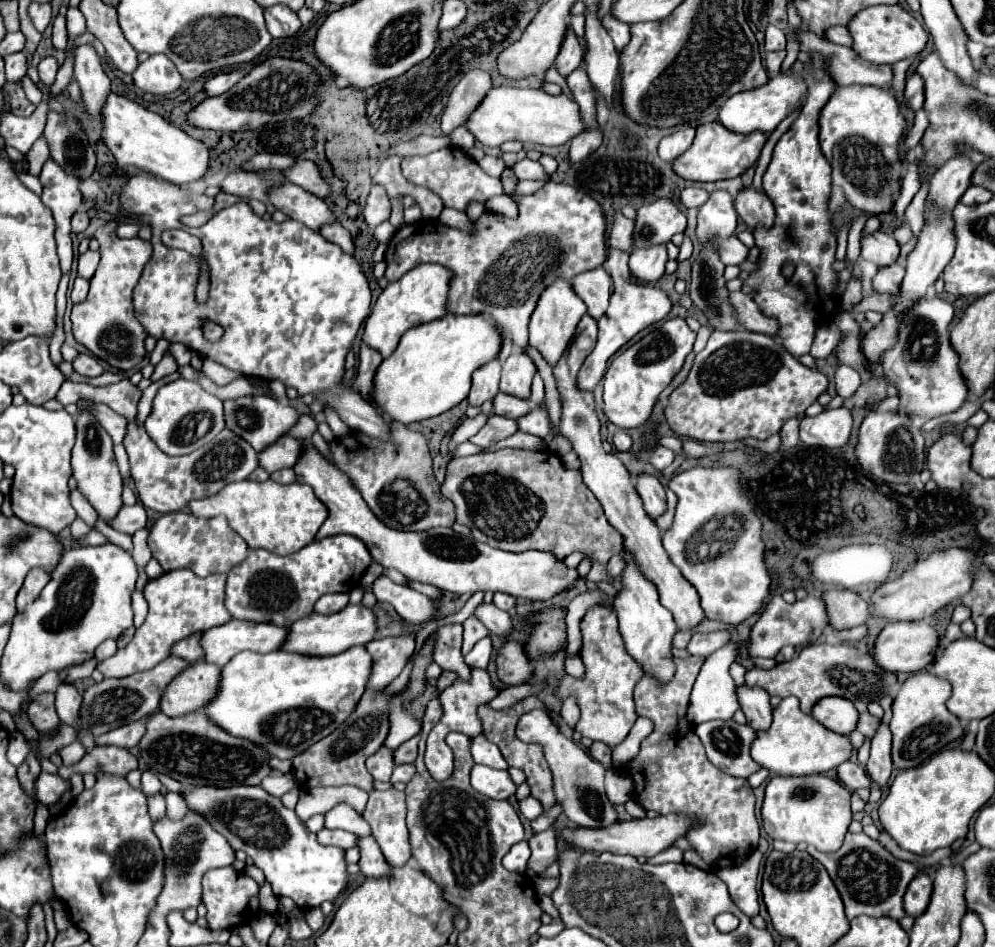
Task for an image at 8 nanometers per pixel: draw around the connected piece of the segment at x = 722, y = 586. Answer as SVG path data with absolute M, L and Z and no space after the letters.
M691 467L691 469L675 475L669 481L669 489L677 495L677 509L675 509L675 517L673 517L671 527L663 533L663 547L667 549L671 563L675 563L681 569L683 577L687 577L689 583L697 589L697 593L701 597L701 607L705 611L705 617L707 619L719 619L719 621L725 621L725 623L739 625L745 619L749 619L751 615L759 613L761 607L763 607L763 603L765 603L765 599L769 597L769 591L771 591L771 575L769 575L767 565L765 565L765 543L761 539L761 525L763 523L761 523L761 519L755 513L755 503L747 495L747 479L743 477L743 473L739 469L735 469L735 467Z

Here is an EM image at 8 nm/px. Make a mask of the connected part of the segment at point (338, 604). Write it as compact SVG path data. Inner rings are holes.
M345 593L323 595L323 597L319 597L319 601L315 603L315 613L321 613L321 615L339 613L343 607L347 607L347 603L349 603L349 595L345 595Z

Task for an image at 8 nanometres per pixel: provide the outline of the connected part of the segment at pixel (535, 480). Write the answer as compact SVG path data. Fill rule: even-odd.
M501 449L495 453L479 453L471 457L451 459L445 473L445 483L441 491L455 503L457 507L457 523L467 525L475 537L475 541L487 543L501 551L521 553L527 549L539 551L555 551L559 559L565 559L573 551L583 551L585 557L593 561L593 581L607 581L613 579L607 575L607 561L613 553L623 551L623 539L605 519L601 503L591 495L591 489L583 483L581 471L571 471L563 467L563 461L553 451L529 451L529 449Z

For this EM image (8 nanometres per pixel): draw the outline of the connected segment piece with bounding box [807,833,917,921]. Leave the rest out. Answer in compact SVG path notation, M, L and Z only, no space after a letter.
M847 833L841 849L833 853L817 851L813 845L807 847L807 853L815 857L831 875L843 903L847 919L869 915L869 917L905 917L903 911L903 895L911 879L917 875L917 867L907 861L895 859L879 841L867 837L865 833Z

